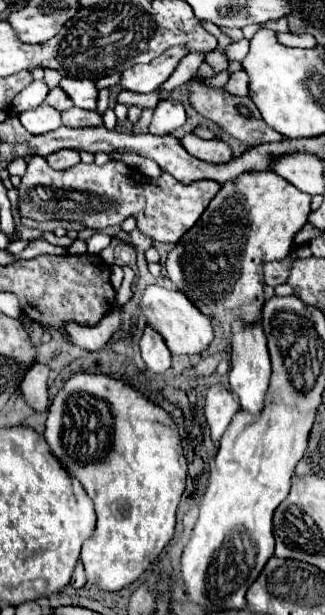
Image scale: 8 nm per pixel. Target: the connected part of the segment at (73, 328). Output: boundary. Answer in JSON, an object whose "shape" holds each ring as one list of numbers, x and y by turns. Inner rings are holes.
{"shape":[[115,309,113,313,105,315,95,327,83,325,83,329,81,329,75,321,71,321,71,323,67,323,65,329,77,347,95,351,95,349,101,349,107,343,107,339,111,339,111,335,117,331,119,325,121,325,121,311]]}

